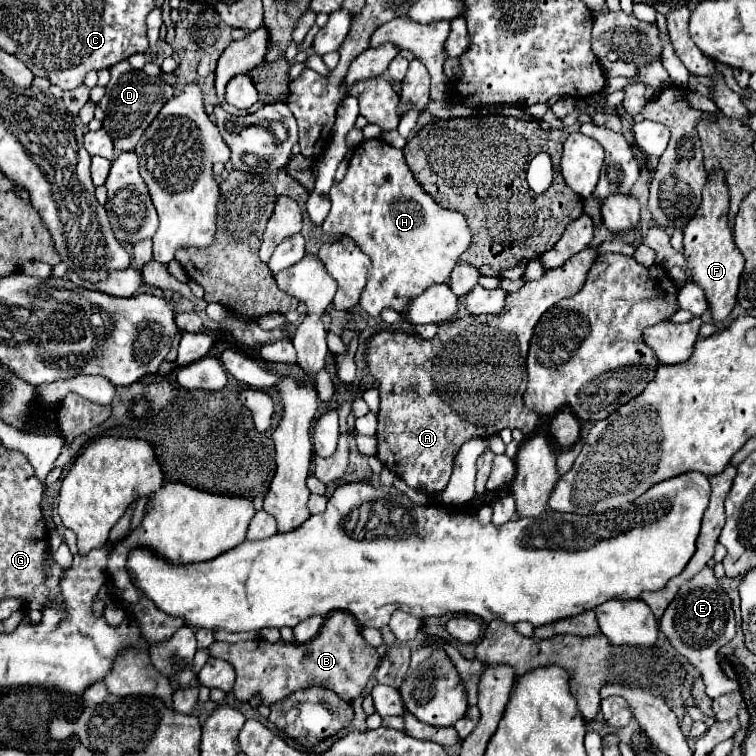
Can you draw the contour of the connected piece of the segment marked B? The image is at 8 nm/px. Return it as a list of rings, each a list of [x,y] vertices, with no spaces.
[[[346,611],[330,613],[318,635],[308,643],[268,643],[264,639],[244,643],[216,641],[210,645],[210,655],[228,661],[236,669],[232,693],[238,701],[248,703],[254,695],[260,695],[262,703],[268,707],[306,687],[326,687],[338,693],[344,701],[352,703],[362,695],[368,679],[380,665],[376,647],[364,641],[358,621]]]

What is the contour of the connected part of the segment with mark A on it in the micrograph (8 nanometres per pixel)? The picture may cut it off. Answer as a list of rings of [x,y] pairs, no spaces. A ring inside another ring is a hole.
[[[588,247],[582,253],[574,255],[570,261],[566,261],[562,267],[550,269],[540,279],[528,281],[516,293],[510,293],[510,297],[506,299],[506,309],[500,315],[468,315],[464,319],[456,319],[456,321],[442,323],[440,325],[440,331],[436,333],[434,339],[422,339],[418,335],[408,335],[408,333],[402,333],[402,331],[380,331],[380,333],[376,333],[370,339],[370,343],[368,343],[368,367],[370,367],[370,373],[378,379],[378,391],[380,391],[380,411],[378,411],[378,431],[376,431],[378,433],[378,461],[386,469],[390,469],[392,473],[396,473],[400,479],[404,479],[408,487],[412,487],[416,491],[422,491],[422,493],[440,493],[448,485],[454,457],[456,457],[460,445],[466,439],[484,437],[484,435],[496,435],[504,427],[510,427],[510,429],[516,429],[518,427],[518,429],[522,429],[524,435],[530,435],[536,429],[540,417],[534,415],[534,411],[530,411],[530,409],[526,409],[522,405],[522,393],[526,389],[526,379],[528,379],[528,375],[526,375],[526,355],[528,355],[528,343],[530,343],[534,325],[538,323],[540,315],[548,307],[560,303],[562,299],[566,299],[566,297],[570,297],[570,295],[574,295],[574,293],[578,293],[582,289],[584,279],[586,279],[586,273],[594,265],[594,261],[596,261],[596,249],[594,247]]]

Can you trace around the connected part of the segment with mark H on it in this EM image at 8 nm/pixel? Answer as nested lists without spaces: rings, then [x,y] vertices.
[[[372,139],[356,147],[346,177],[330,189],[330,201],[332,209],[322,229],[352,237],[372,259],[368,285],[358,303],[370,317],[378,317],[384,309],[402,313],[410,299],[424,293],[426,287],[448,283],[458,257],[472,241],[468,221],[462,213],[442,209],[414,181],[404,153],[382,139]]]

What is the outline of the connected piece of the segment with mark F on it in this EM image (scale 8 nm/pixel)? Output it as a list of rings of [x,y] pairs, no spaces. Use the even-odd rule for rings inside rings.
[[[718,171],[708,177],[702,193],[702,205],[694,219],[684,227],[684,259],[688,263],[692,283],[704,289],[708,311],[718,323],[726,321],[736,305],[740,273],[744,269],[744,257],[734,243],[732,229],[728,227],[728,187],[722,175],[724,173]]]

